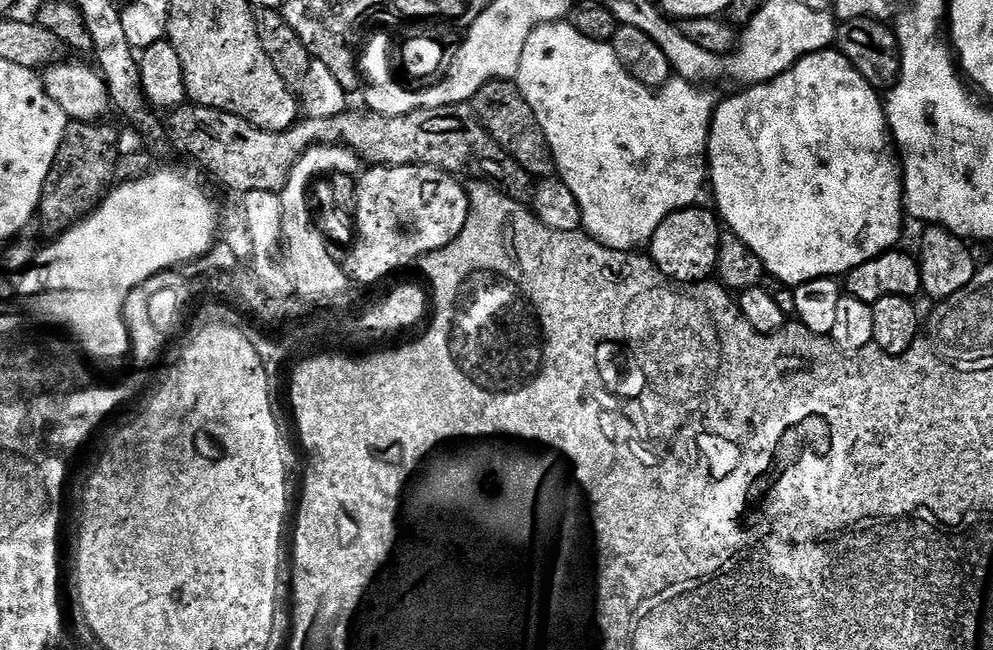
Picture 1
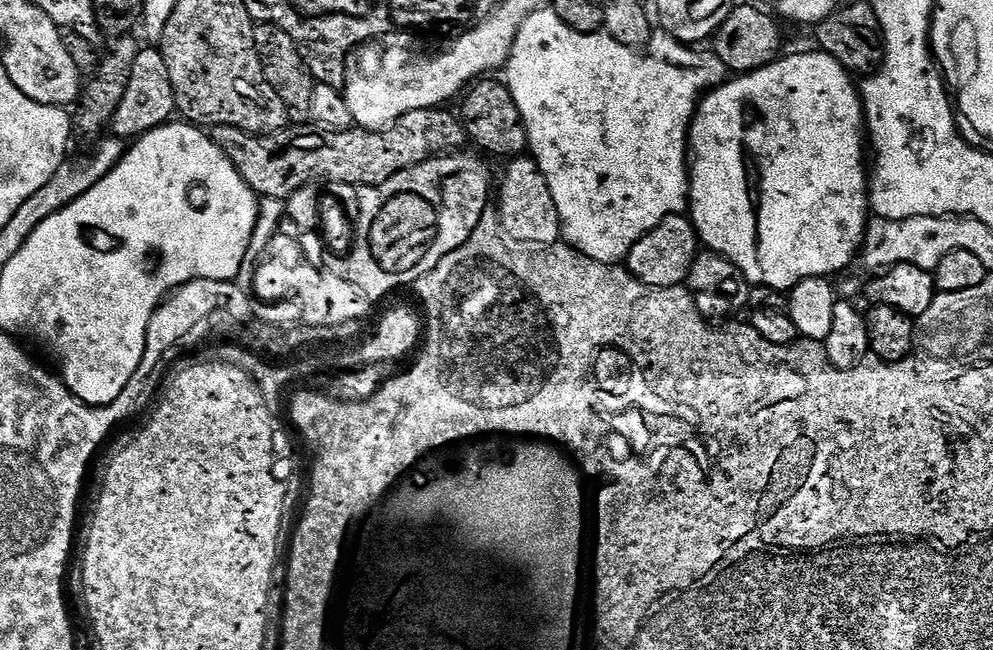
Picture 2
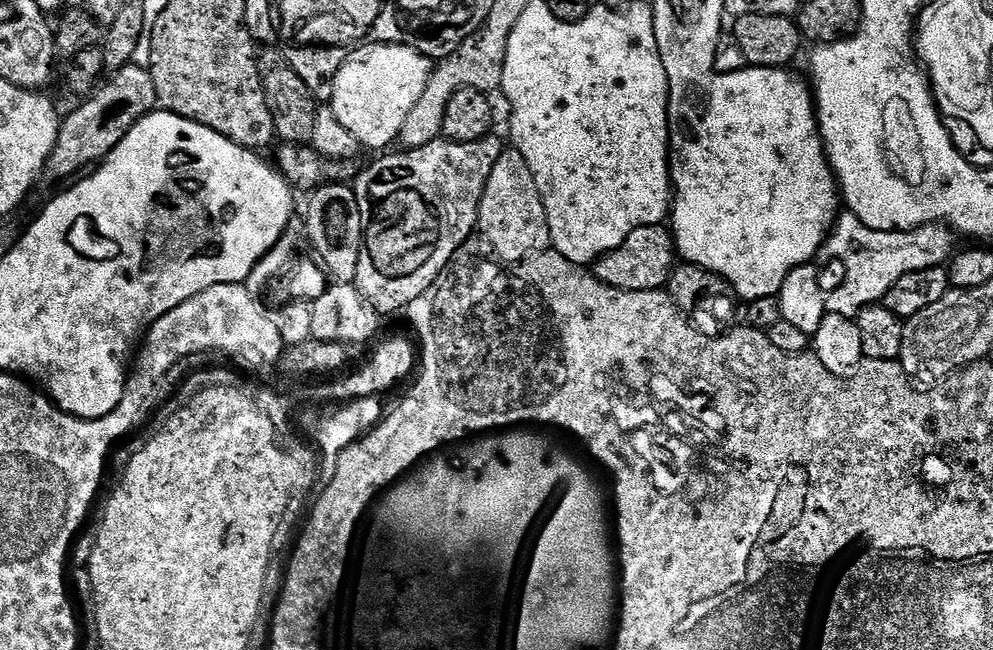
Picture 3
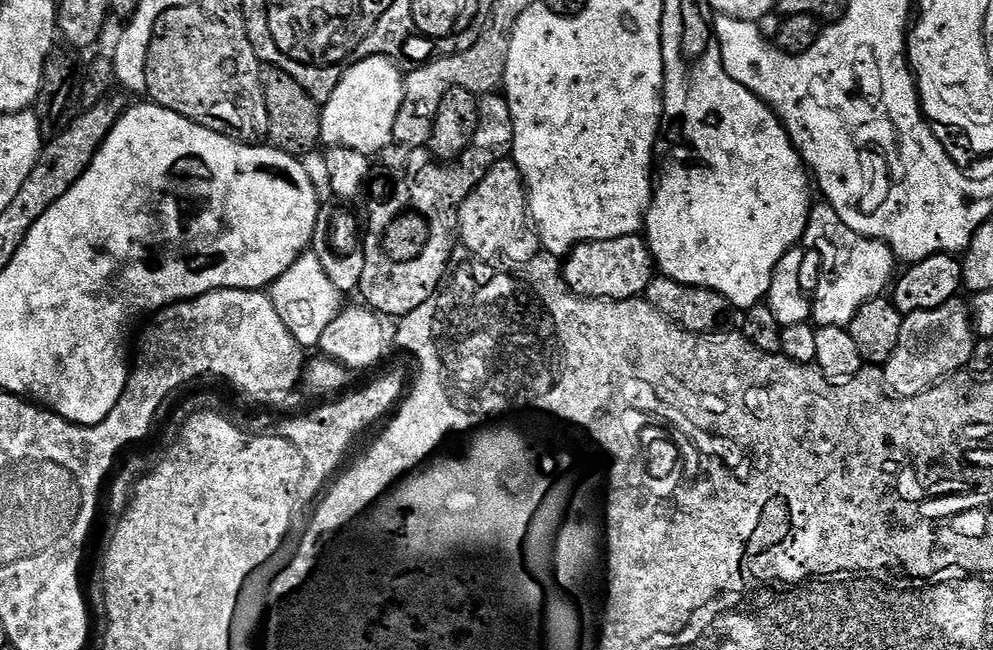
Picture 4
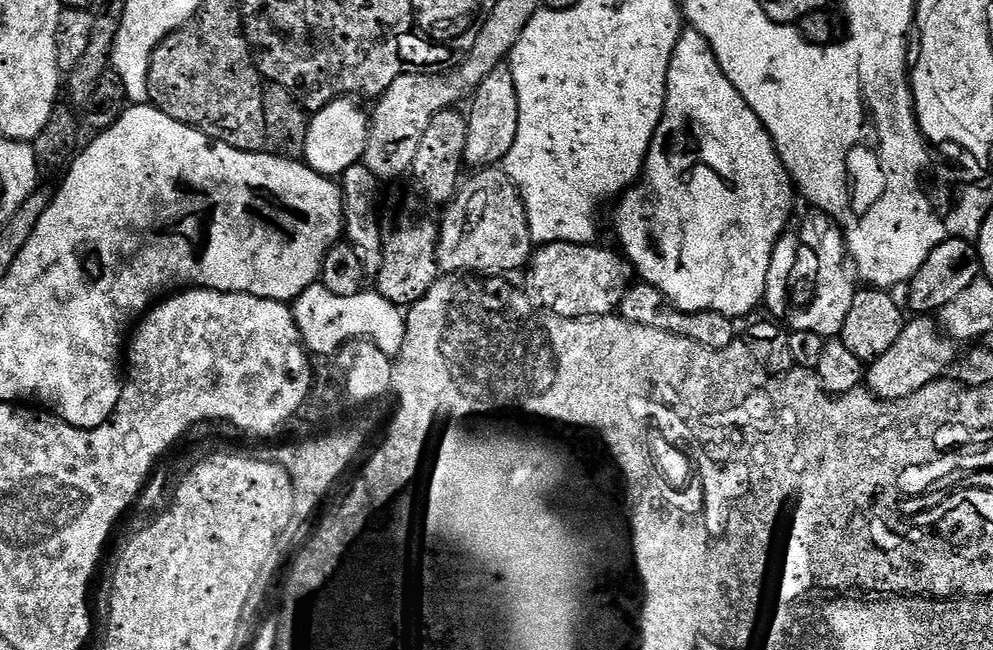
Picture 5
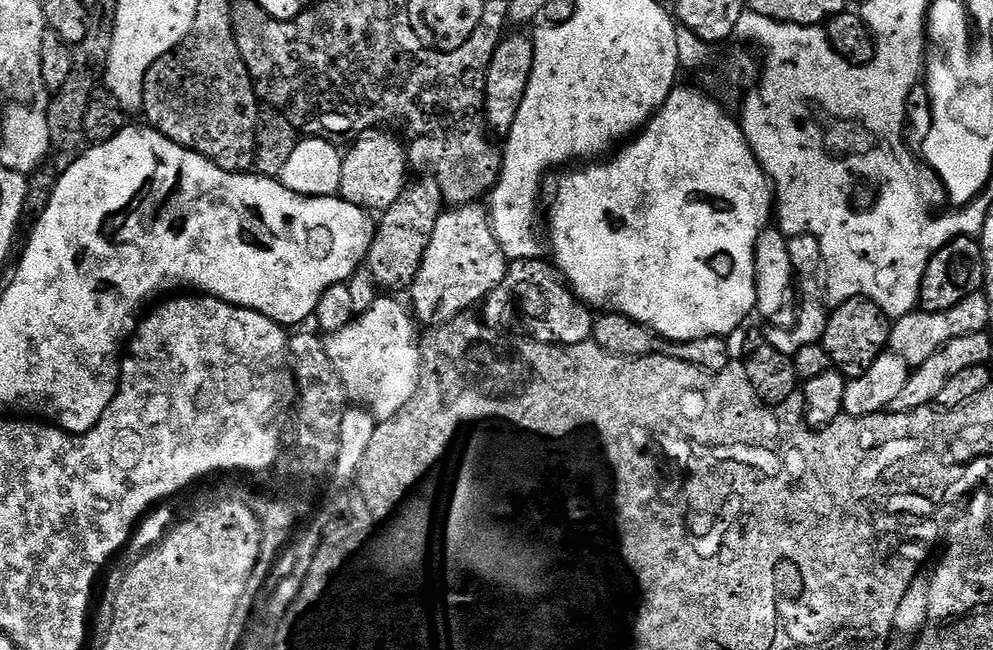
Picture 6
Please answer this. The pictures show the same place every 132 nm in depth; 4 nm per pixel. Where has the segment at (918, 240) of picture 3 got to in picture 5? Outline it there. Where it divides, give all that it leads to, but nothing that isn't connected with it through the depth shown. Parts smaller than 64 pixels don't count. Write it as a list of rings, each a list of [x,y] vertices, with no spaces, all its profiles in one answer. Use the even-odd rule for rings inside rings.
[[[812,210],[809,213],[804,225],[798,228],[798,235],[801,245],[818,256],[818,288],[812,302],[802,312],[791,317],[791,329],[799,332],[807,330],[829,340],[839,337],[844,329],[846,316],[858,288],[858,277],[856,265],[848,254],[843,230],[825,212]]]

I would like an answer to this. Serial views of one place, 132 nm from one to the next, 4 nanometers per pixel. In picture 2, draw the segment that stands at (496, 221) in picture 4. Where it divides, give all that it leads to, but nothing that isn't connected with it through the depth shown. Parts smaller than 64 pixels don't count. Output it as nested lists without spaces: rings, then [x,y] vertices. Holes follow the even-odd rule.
[[[528,154],[509,159],[507,164],[508,169],[504,172],[504,181],[501,184],[499,181],[498,184],[498,196],[500,192],[498,215],[503,231],[513,241],[524,246],[557,243],[561,239],[558,206],[554,206],[554,197],[550,194],[550,186],[542,170]]]

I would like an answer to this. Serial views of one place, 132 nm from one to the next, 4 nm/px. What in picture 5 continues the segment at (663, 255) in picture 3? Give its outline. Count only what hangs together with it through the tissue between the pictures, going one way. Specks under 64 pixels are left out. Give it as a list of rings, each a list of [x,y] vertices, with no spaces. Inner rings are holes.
[[[558,242],[543,245],[533,255],[530,261],[532,280],[555,315],[566,318],[610,316],[619,309],[634,272],[619,251],[611,252],[610,249],[599,248],[598,245],[596,242]]]

